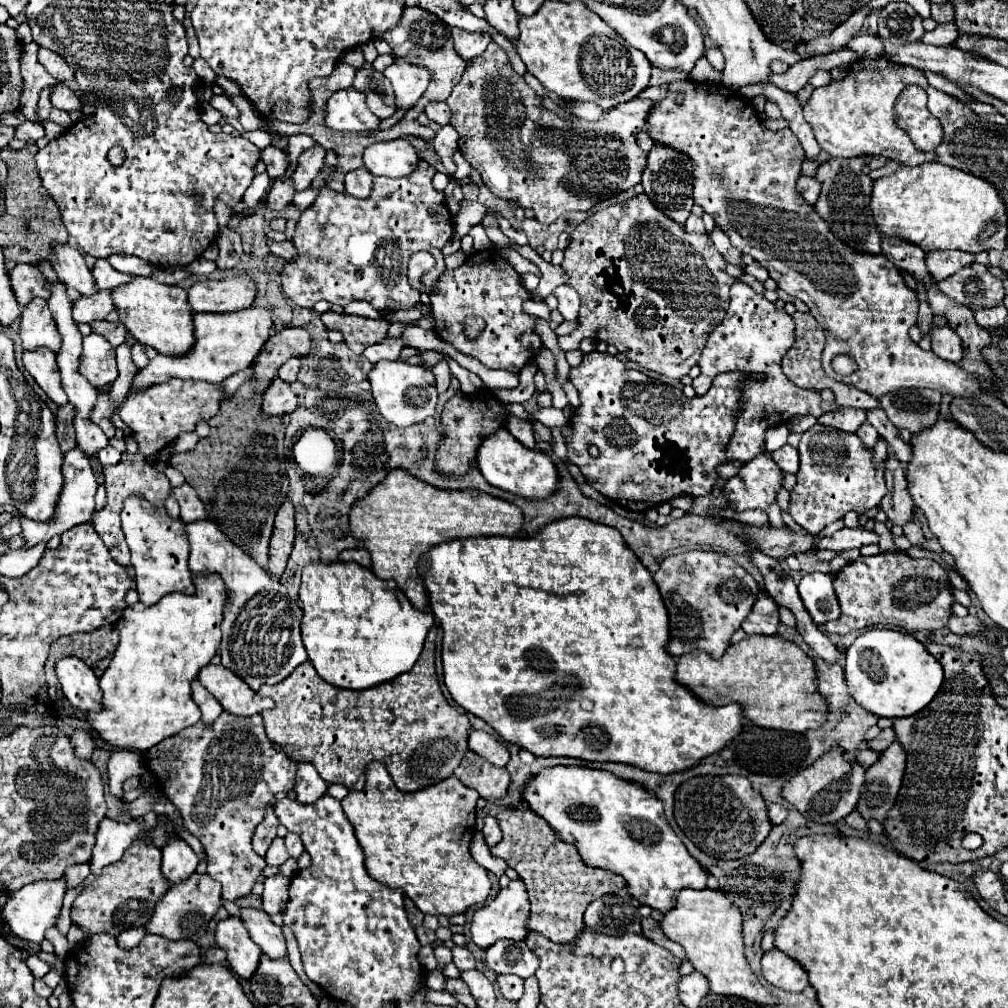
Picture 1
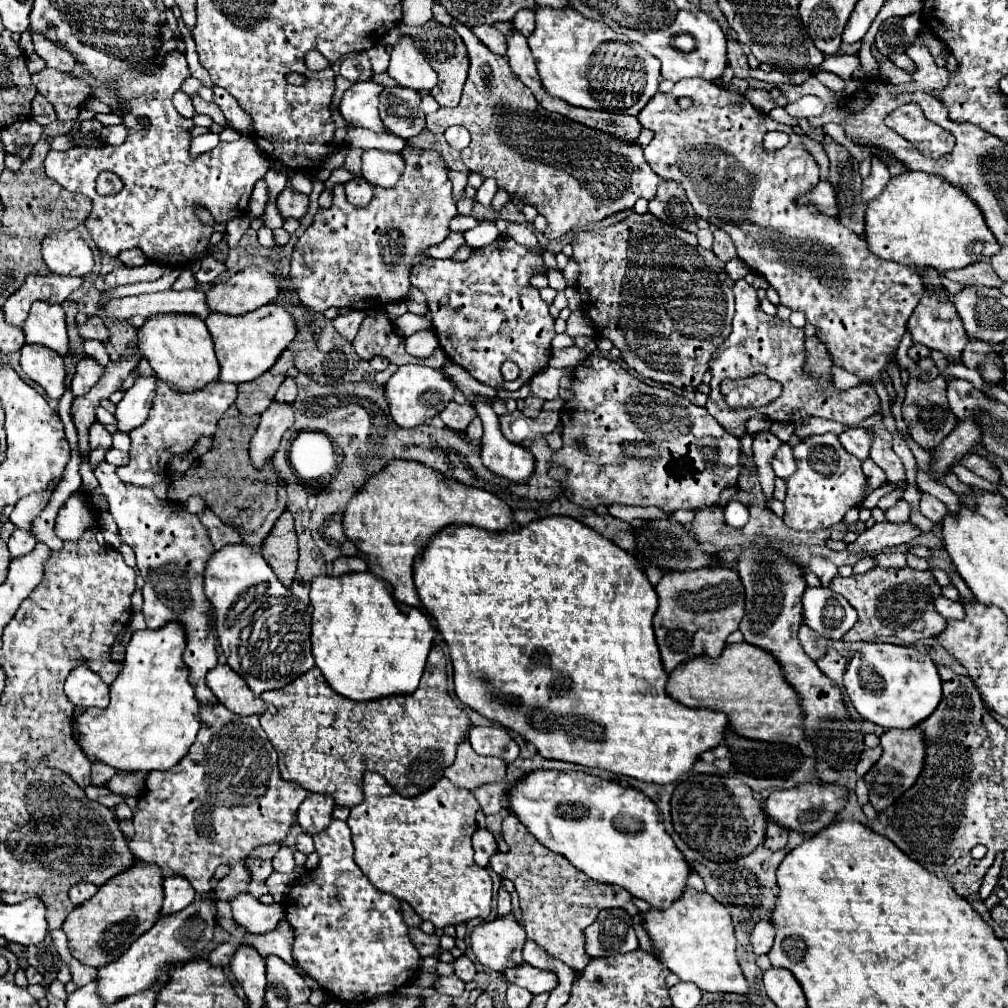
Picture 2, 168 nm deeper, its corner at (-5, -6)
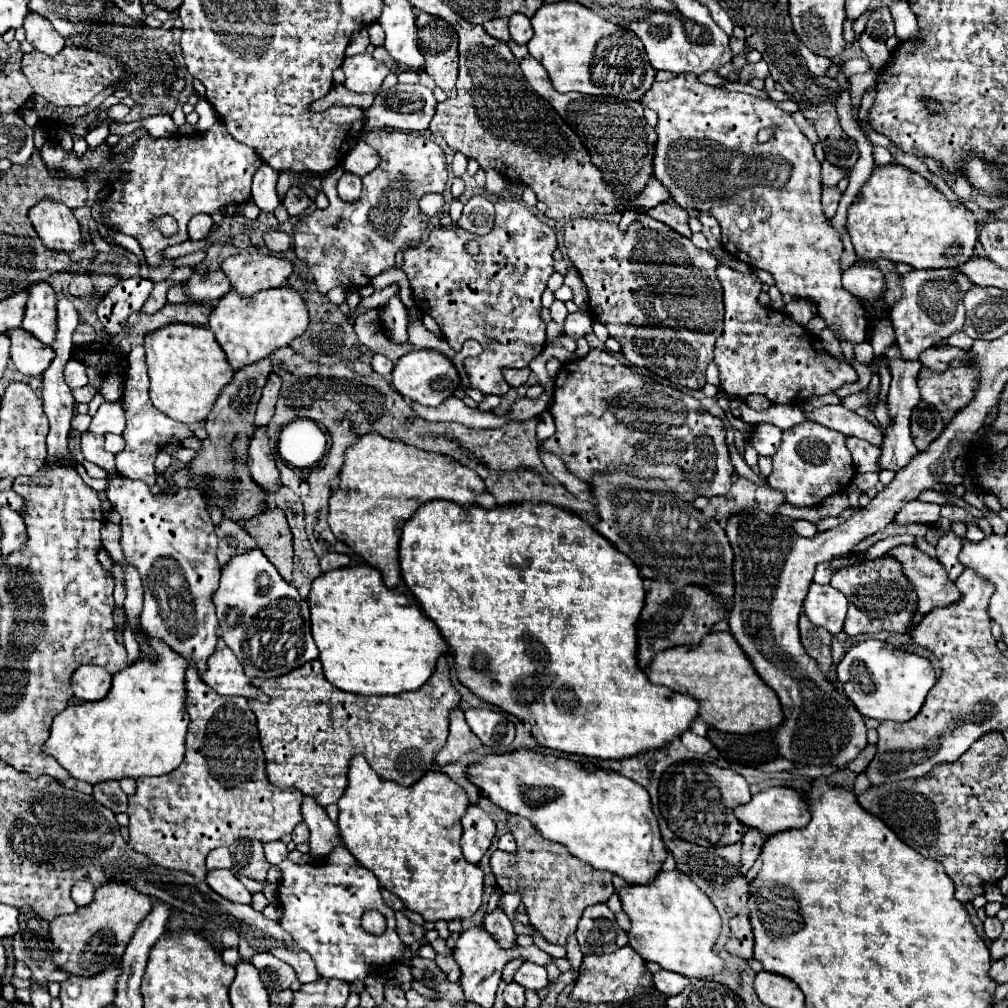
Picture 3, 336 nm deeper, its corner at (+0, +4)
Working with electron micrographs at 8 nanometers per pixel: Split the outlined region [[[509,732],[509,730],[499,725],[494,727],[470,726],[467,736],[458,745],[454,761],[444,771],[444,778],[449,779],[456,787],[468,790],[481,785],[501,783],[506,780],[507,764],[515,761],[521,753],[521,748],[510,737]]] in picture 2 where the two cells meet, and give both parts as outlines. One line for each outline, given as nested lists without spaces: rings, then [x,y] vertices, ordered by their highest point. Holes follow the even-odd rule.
[[[499,725],[494,727],[470,726],[466,738],[476,753],[482,756],[497,757],[509,764],[515,761],[521,753],[521,748],[510,737],[509,732]]]
[[[465,737],[458,745],[454,761],[444,771],[444,778],[456,787],[472,790],[474,787],[506,780],[506,767],[507,764],[502,759],[476,753]]]

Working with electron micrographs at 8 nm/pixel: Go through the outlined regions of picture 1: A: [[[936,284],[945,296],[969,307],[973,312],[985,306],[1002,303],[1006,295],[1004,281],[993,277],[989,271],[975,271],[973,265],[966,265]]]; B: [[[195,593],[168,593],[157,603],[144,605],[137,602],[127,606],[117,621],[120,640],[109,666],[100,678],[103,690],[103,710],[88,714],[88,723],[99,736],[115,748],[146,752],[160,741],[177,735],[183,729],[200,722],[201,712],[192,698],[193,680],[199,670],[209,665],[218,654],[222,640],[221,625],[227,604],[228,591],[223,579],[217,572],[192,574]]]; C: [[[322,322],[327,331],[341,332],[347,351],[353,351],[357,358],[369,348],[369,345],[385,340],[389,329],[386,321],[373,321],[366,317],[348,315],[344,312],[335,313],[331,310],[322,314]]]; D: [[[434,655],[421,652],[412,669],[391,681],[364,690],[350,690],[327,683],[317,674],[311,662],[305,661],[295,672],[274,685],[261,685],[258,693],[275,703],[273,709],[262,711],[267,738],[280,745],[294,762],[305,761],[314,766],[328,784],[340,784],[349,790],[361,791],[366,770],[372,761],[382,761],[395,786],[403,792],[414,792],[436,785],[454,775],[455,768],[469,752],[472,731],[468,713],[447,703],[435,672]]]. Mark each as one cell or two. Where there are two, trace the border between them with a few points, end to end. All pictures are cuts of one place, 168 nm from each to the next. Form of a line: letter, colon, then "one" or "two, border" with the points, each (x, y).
A: one
B: one
C: one
D: one

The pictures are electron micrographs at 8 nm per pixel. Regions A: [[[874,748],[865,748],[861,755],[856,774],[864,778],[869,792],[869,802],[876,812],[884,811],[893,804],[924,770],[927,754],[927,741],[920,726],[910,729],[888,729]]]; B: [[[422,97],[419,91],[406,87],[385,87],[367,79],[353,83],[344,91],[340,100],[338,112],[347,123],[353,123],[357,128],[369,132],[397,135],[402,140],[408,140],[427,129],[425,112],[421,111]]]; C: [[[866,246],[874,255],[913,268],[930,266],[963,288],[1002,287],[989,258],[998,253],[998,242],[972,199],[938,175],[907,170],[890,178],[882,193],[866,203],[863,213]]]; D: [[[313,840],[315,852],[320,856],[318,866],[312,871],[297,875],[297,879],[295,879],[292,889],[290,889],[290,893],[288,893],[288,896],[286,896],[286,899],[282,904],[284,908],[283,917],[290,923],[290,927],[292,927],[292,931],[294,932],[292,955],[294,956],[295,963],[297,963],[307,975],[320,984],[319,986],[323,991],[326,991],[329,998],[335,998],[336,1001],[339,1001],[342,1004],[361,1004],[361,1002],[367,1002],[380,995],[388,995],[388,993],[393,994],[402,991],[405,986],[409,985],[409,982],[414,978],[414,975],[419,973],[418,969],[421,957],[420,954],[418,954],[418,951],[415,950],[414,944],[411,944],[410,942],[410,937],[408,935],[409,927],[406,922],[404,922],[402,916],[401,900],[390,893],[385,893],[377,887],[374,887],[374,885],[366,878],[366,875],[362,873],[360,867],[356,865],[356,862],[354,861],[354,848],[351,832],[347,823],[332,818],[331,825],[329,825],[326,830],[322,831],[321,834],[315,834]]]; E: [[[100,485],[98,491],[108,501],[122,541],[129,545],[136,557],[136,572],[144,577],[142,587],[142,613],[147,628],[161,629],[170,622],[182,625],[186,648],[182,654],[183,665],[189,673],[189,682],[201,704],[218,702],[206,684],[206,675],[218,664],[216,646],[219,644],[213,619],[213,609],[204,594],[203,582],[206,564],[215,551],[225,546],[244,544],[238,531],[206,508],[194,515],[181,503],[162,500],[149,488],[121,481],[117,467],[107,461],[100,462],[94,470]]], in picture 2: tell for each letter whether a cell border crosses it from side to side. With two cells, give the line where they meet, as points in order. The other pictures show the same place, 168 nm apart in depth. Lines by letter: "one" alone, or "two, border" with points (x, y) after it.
A: two, border (879, 745), (882, 752), (863, 777)
B: two, border (385, 88), (378, 95), (378, 113), (382, 125), (387, 131)
C: two, border (987, 261), (985, 259), (971, 262), (961, 269), (946, 270), (941, 274)
D: one
E: two, border (198, 514), (197, 517), (206, 529), (215, 550)

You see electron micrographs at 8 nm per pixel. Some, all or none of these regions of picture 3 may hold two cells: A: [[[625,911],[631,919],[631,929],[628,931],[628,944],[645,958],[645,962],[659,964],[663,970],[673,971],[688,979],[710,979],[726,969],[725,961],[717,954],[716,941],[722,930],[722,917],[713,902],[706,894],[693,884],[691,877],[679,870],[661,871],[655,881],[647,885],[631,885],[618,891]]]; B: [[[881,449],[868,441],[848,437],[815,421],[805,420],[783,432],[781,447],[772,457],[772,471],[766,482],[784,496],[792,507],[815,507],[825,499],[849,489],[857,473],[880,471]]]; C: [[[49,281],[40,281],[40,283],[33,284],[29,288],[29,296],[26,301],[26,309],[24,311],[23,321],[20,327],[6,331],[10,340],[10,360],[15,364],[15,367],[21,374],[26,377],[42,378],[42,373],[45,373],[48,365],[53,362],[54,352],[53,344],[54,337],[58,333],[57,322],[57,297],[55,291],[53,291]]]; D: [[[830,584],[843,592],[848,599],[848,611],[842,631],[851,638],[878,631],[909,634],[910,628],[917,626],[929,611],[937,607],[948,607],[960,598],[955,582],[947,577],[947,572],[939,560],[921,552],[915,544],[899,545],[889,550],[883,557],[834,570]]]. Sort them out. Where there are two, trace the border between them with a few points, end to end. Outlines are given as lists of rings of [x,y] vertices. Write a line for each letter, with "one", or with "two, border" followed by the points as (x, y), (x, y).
A: one
B: two, border (846, 436), (844, 445), (849, 451), (856, 471)
C: two, border (20, 326), (39, 340), (50, 345)
D: two, border (885, 554), (889, 554), (900, 563), (901, 571), (916, 593), (917, 607), (912, 625)

